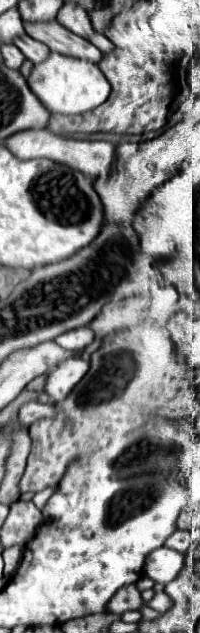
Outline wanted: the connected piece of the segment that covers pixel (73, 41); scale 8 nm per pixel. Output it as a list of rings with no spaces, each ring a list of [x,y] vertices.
[[[24,21],[24,31],[32,39],[48,45],[50,51],[56,51],[62,55],[74,55],[80,59],[88,59],[92,63],[100,63],[102,59],[102,53],[92,43],[74,35],[72,31],[68,31],[56,21],[54,23],[26,23]]]

